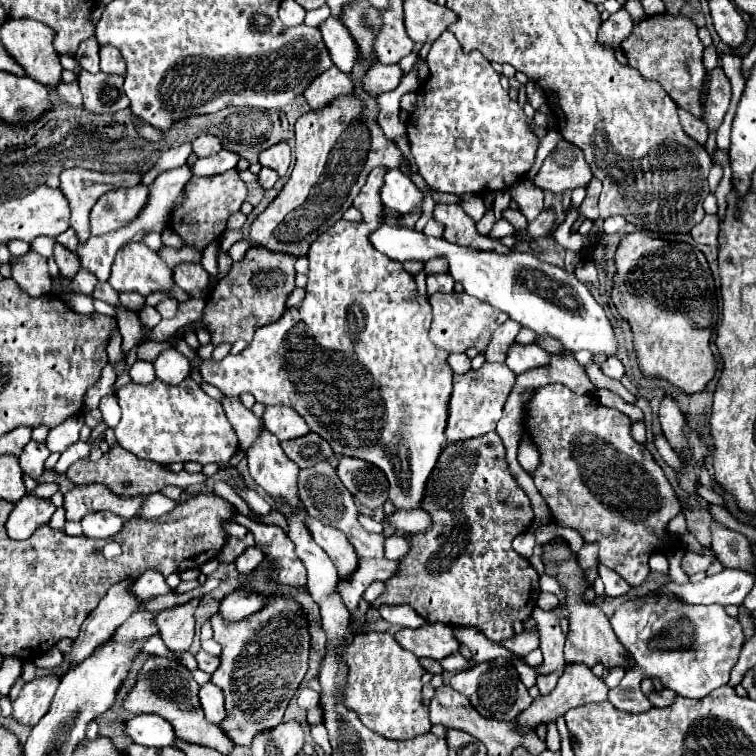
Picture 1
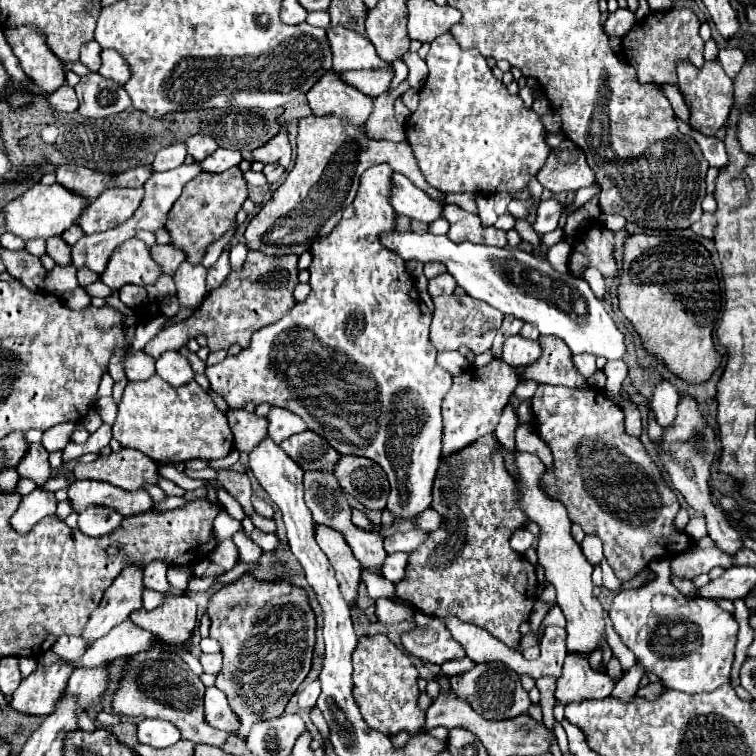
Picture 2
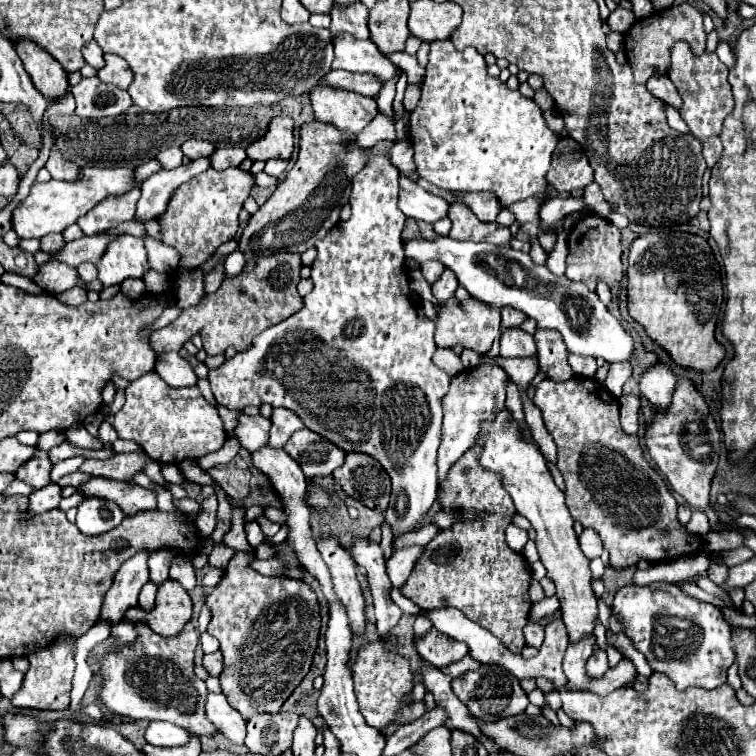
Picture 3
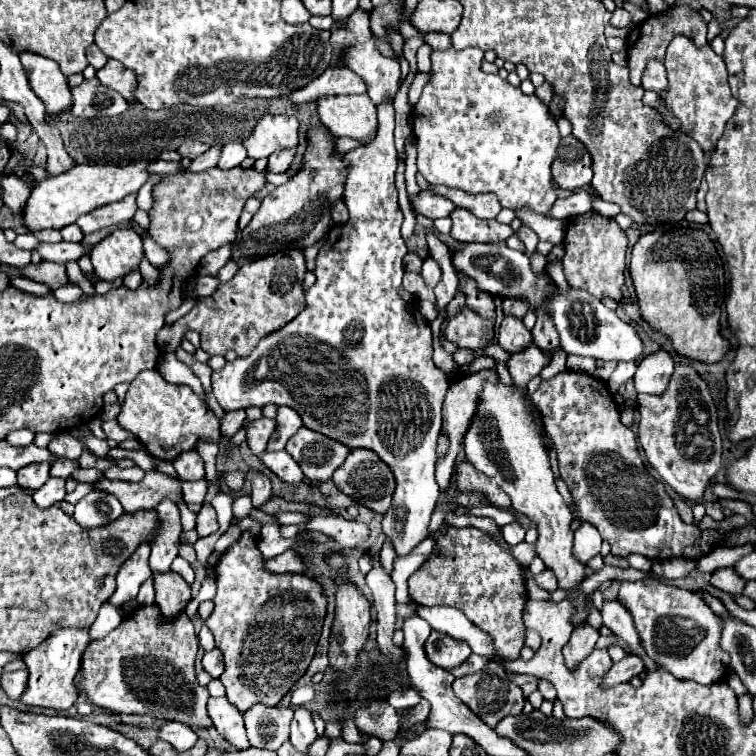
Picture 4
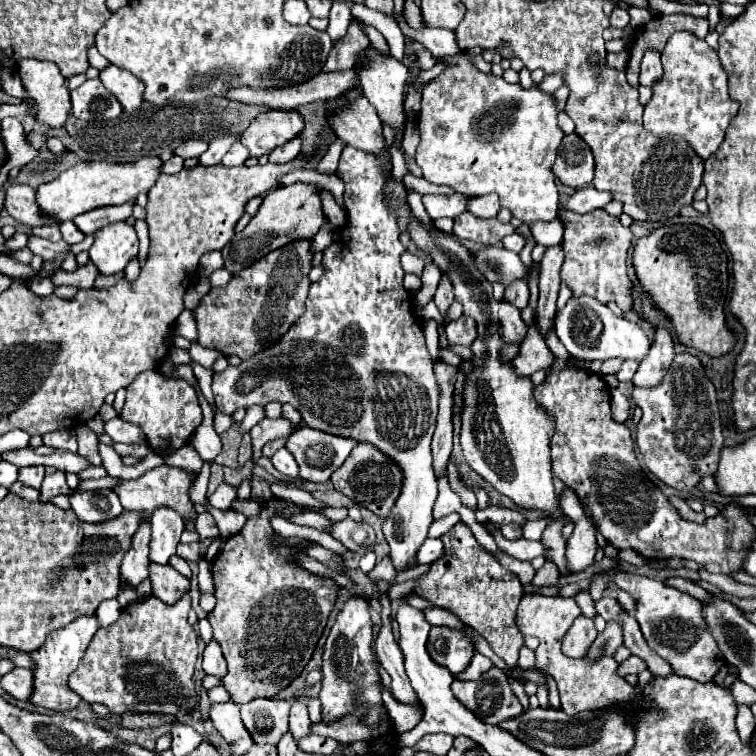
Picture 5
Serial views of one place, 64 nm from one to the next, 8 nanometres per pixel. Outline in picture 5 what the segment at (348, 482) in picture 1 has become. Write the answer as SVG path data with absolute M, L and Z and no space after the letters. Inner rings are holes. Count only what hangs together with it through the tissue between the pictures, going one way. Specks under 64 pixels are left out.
M356 444L346 462L332 474L330 480L338 492L352 498L356 504L372 510L380 518L386 518L396 502L396 496L400 494L402 472L390 458L386 458L372 444Z

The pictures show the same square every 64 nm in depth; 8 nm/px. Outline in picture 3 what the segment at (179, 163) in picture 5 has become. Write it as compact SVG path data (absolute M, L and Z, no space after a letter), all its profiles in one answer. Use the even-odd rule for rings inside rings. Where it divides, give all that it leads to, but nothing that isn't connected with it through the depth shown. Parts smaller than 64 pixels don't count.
M150 160L150 162L146 162L146 164L140 164L140 166L136 166L136 182L144 182L148 176L152 176L154 172L158 172L160 170L160 164L158 164L158 160Z

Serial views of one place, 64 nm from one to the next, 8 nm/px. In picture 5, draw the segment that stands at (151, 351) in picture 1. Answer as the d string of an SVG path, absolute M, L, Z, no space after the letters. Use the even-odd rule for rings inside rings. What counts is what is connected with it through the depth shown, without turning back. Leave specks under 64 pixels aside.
M296 240L278 248L256 264L240 270L224 288L212 288L192 312L200 334L200 344L222 352L224 356L236 354L240 360L250 360L256 352L276 342L298 318L304 314L310 280L310 242Z

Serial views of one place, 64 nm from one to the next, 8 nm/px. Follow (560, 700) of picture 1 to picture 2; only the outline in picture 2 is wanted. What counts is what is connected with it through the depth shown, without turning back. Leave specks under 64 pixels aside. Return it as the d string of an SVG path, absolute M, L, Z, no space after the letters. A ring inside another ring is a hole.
M567 653L562 676L558 678L554 698L558 704L582 700L600 700L610 696L616 681L604 672L592 672L587 656Z

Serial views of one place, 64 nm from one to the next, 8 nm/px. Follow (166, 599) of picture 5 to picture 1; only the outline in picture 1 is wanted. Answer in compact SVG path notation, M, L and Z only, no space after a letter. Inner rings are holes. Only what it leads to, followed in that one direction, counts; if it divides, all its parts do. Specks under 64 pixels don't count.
M200 597L174 606L168 610L162 610L156 618L160 636L170 652L174 652L174 658L180 662L180 654L186 652L194 638L194 610L199 605Z

